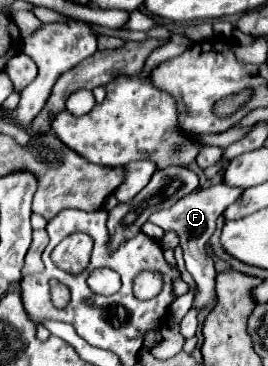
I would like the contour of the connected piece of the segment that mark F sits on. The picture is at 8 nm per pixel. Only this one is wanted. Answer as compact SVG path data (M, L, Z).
M220 184L220 186L210 186L210 188L200 188L188 196L184 196L182 200L178 200L172 208L168 210L160 210L156 214L152 214L148 220L158 224L160 228L164 228L166 232L168 230L176 230L180 234L180 244L182 244L182 250L184 250L184 262L186 262L186 270L192 274L196 286L198 286L198 292L194 296L194 304L192 308L188 310L188 314L182 318L180 322L180 332L186 336L186 338L192 338L195 336L196 328L198 328L198 314L210 306L216 298L214 294L214 276L216 276L216 270L214 270L214 258L212 256L206 256L208 248L208 240L210 236L214 234L216 230L216 220L218 216L222 216L222 212L234 204L240 196L242 196L244 188L234 188L234 186L228 186L228 184Z

